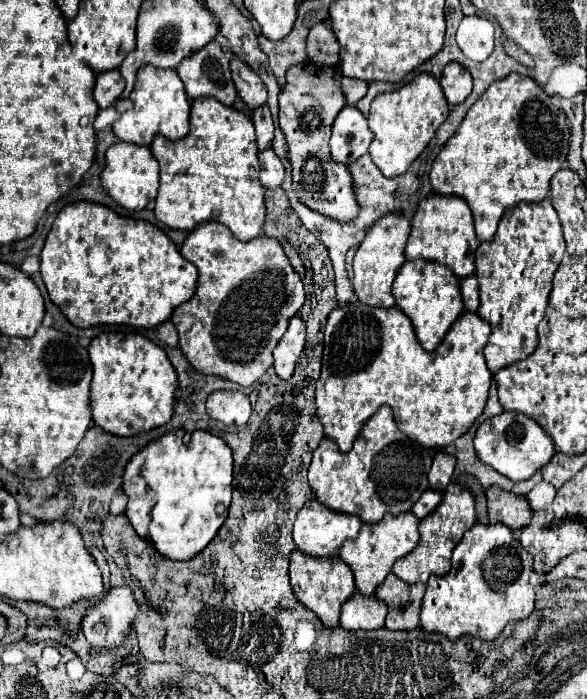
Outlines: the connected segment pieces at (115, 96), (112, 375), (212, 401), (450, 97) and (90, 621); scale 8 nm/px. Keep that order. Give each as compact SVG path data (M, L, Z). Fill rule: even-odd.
M119 70L103 72L103 74L97 74L93 98L99 108L107 108L107 106L113 106L121 98L123 88L125 88L125 80L121 78Z
M103 332L91 340L89 358L93 364L93 384L91 384L91 410L93 422L113 436L137 436L151 428L163 426L173 416L173 402L177 390L177 374L169 364L165 352L141 334L125 332Z
M219 390L213 392L207 400L207 414L221 422L221 424L235 424L235 426L245 426L249 416L251 416L251 404L247 394L243 392L233 392L233 390Z
M457 62L447 64L443 68L443 76L439 82L441 82L443 94L451 106L461 104L471 94L471 88L473 88L471 74Z
M127 586L111 588L101 600L87 608L81 618L81 630L95 648L119 648L125 632L131 630L137 602Z

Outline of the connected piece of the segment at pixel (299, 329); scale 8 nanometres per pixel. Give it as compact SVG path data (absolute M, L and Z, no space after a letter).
M295 316L289 322L285 336L279 340L273 352L273 370L281 380L289 380L293 376L303 346L305 346L305 322L299 316Z

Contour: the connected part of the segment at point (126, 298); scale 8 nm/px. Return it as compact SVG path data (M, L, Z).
M75 202L65 206L47 234L41 250L41 276L47 286L49 298L61 308L67 320L77 328L99 324L127 324L135 328L153 328L167 322L173 310L195 294L197 268L185 260L177 246L157 226L121 218L111 208L91 202Z

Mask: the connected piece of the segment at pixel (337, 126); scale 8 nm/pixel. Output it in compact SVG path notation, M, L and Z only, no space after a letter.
M345 106L333 124L331 156L347 166L367 152L371 140L373 132L367 126L367 118L355 106Z

